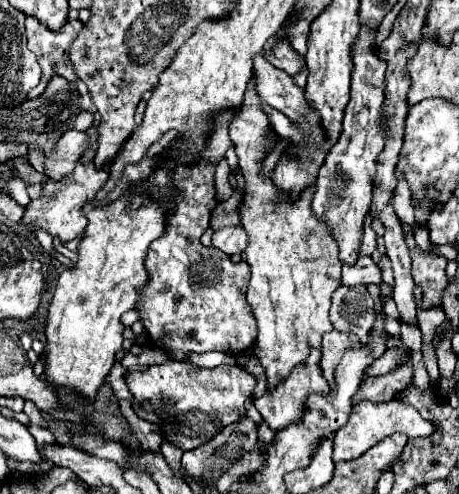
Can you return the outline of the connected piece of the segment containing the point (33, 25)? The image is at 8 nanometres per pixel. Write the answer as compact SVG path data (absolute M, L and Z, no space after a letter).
M28 16L26 18L26 38L30 50L36 54L38 64L42 66L42 80L36 88L28 92L28 98L36 98L44 92L48 80L54 74L64 76L68 82L76 82L74 64L70 62L72 42L78 38L84 24L80 20L69 20L58 32L48 30L40 20Z

